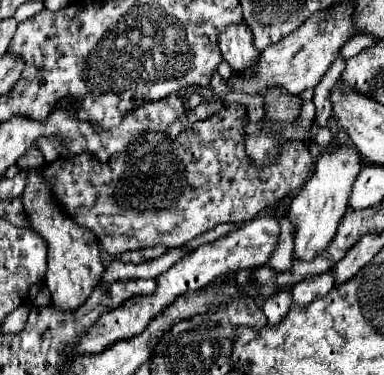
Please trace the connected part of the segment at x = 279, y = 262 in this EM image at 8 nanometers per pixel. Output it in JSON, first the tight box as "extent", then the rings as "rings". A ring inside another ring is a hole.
{"extent":[267,217,293,273],"rings":[[[283,217],[279,223],[281,223],[281,237],[267,265],[273,265],[273,269],[281,269],[281,273],[285,273],[285,269],[289,269],[289,265],[293,263],[293,223],[287,217]]]}

